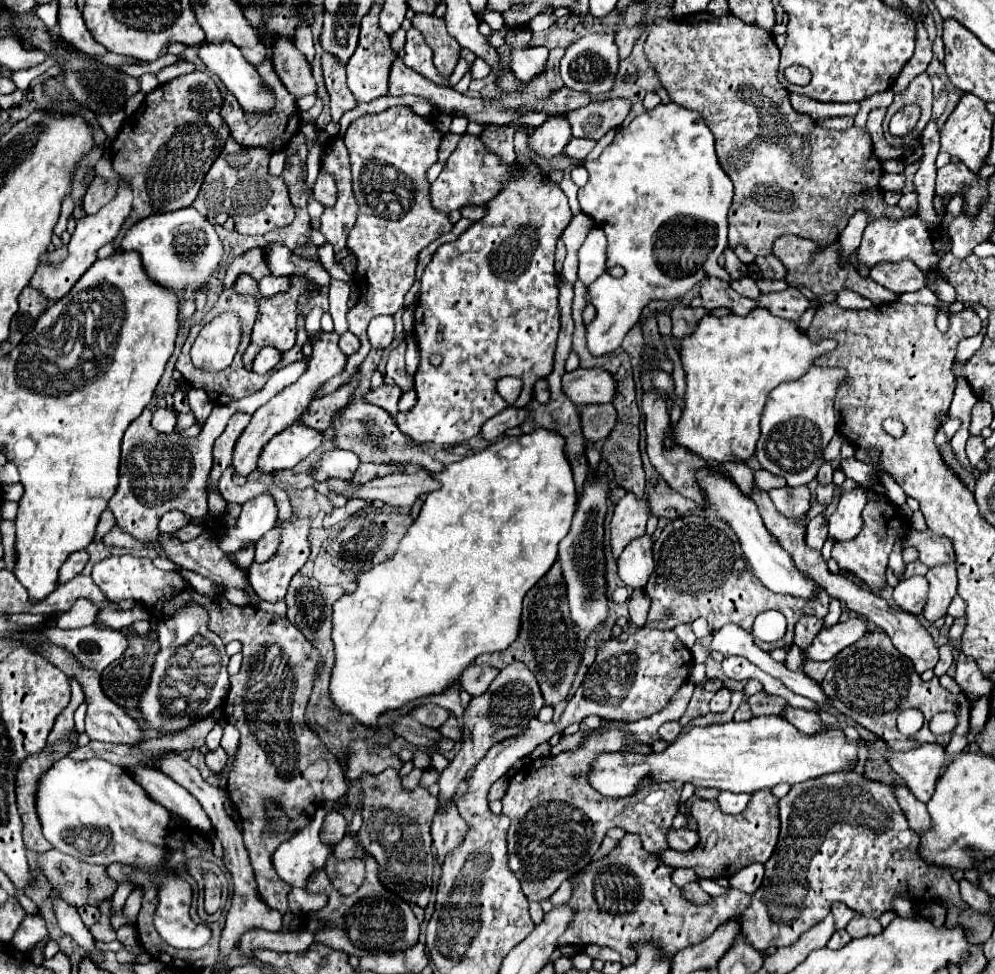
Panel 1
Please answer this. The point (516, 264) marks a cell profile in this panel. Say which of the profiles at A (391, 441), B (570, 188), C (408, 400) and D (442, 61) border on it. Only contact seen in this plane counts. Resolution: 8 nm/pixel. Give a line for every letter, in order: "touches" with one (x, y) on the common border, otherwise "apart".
A: touches (404, 433)
B: touches (567, 199)
C: touches (414, 405)
D: apart

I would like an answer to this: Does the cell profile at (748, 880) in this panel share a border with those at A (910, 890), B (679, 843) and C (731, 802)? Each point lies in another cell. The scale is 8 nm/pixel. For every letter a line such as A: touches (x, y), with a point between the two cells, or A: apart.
A: touches (762, 879)
B: apart
C: apart

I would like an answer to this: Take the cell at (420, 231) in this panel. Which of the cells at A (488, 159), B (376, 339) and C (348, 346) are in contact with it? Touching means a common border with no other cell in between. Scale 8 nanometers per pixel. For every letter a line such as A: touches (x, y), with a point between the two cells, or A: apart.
A: touches (430, 202)
B: touches (368, 325)
C: touches (359, 341)

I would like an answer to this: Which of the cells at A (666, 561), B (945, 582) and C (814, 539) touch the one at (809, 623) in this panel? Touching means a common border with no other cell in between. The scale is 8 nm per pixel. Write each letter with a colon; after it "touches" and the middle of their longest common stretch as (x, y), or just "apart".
A: touches (798, 620)
B: apart
C: apart

